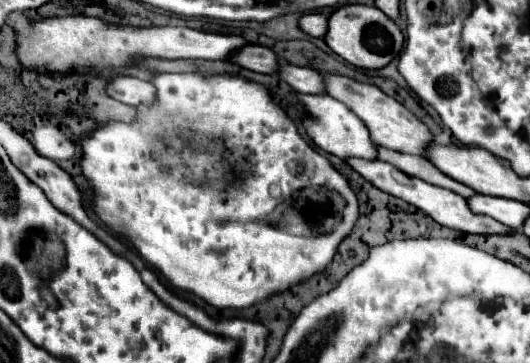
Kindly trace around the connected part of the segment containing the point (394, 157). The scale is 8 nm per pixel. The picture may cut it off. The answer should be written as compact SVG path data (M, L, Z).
M377 148L379 150L379 160L383 162L389 162L393 164L397 170L405 172L407 176L413 176L413 178L419 178L419 180L425 180L433 186L439 186L439 188L447 188L447 190L453 190L457 194L461 194L463 198L471 198L475 196L477 192L467 188L465 184L449 178L447 174L443 174L439 168L435 168L427 158L419 158L419 156L405 156L401 152L393 152L389 148Z

